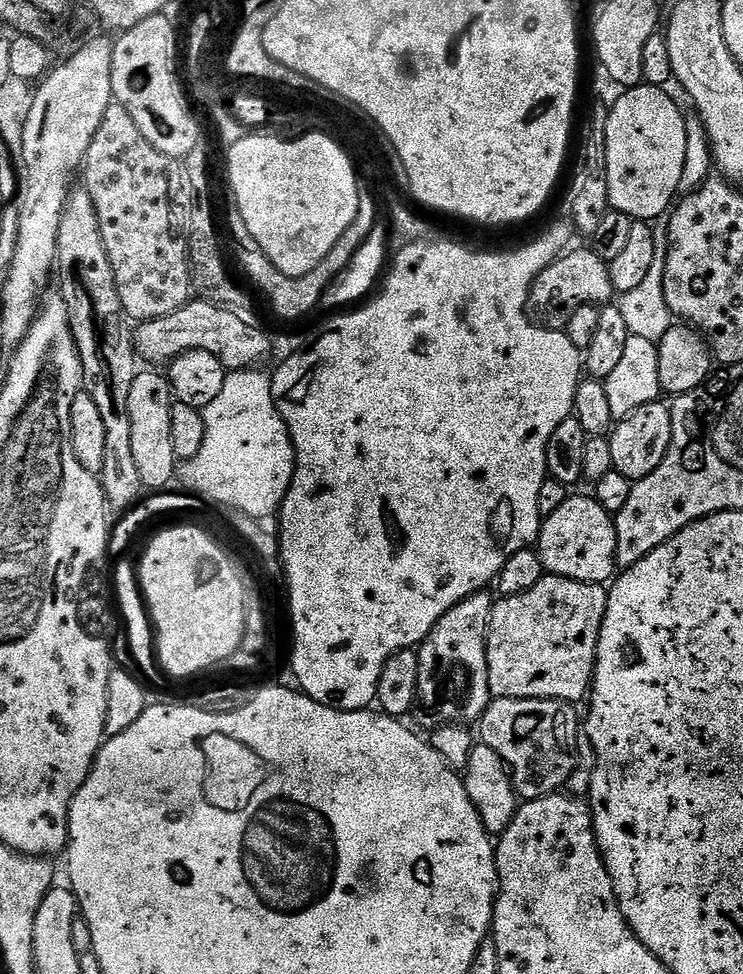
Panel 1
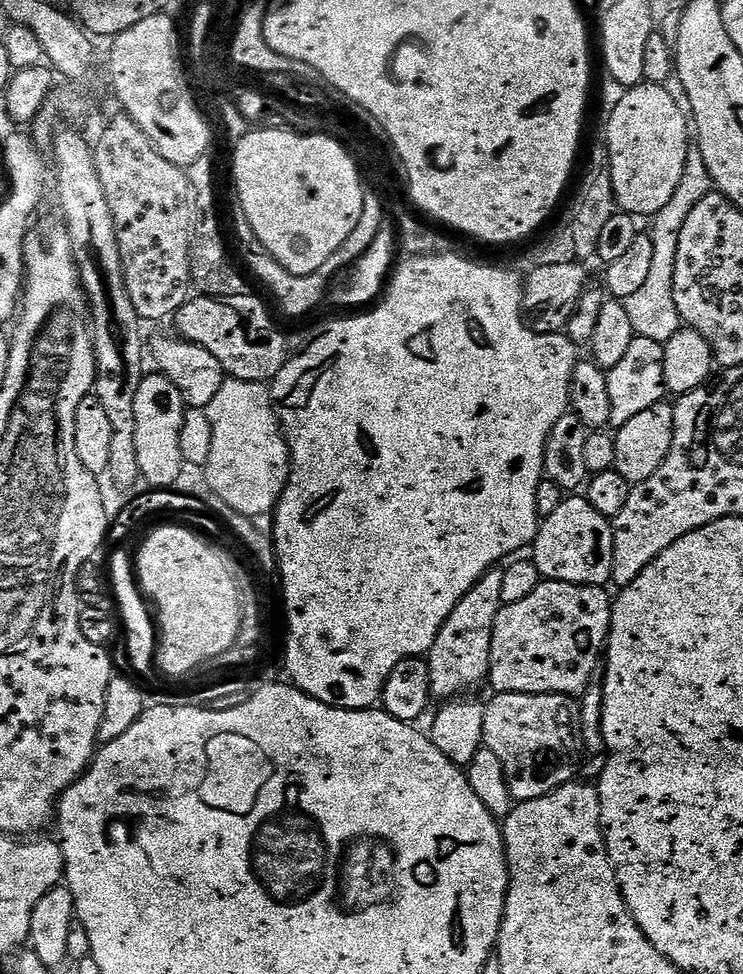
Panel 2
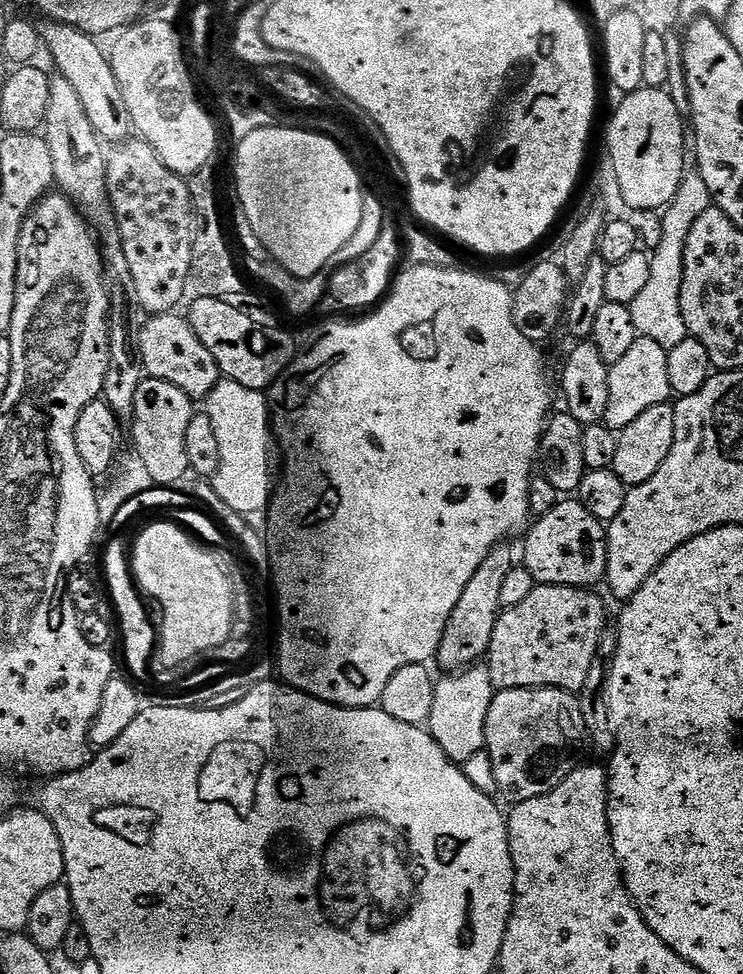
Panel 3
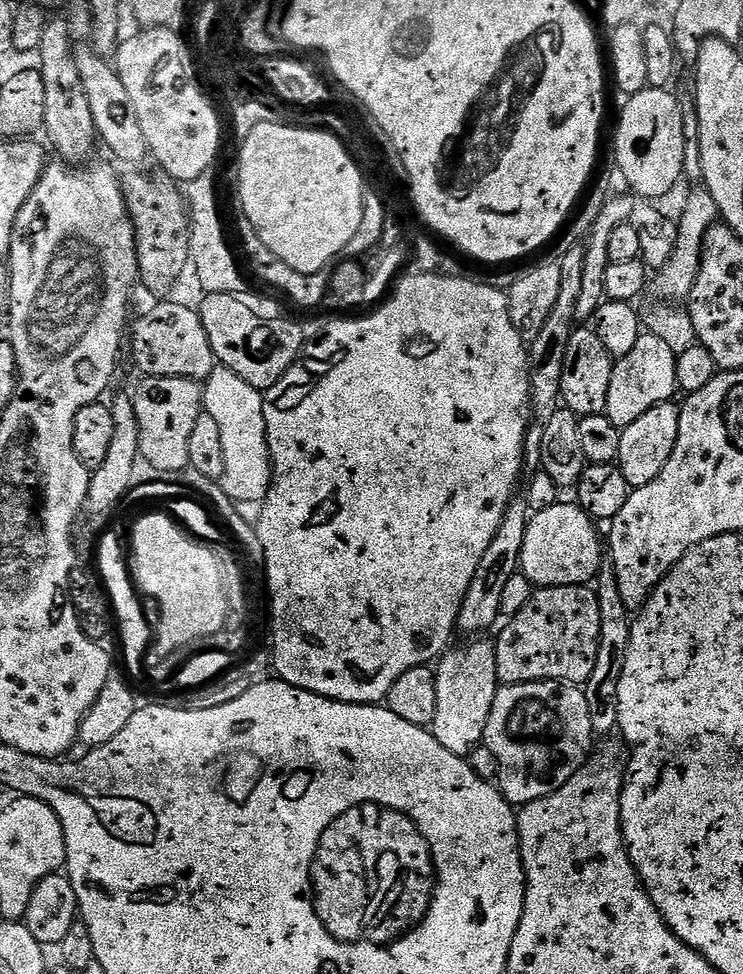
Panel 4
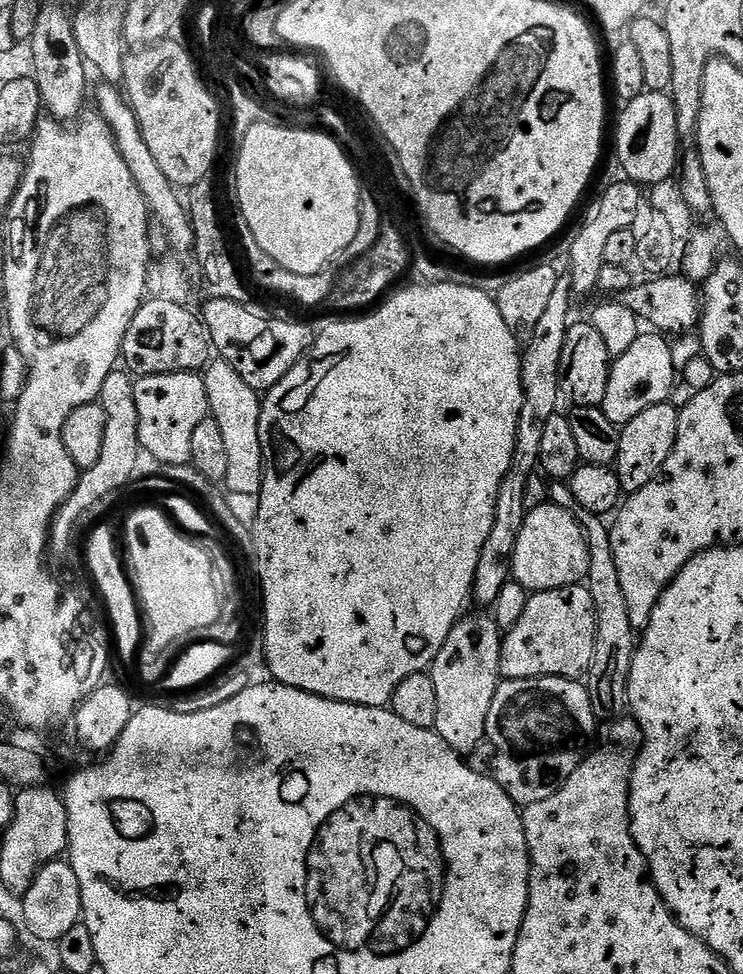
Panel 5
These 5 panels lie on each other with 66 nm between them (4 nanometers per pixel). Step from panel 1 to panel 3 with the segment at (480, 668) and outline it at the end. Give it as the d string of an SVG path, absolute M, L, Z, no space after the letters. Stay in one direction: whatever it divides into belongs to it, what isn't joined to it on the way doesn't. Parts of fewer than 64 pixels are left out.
M508 546L495 548L474 570L474 578L466 590L462 590L462 598L458 598L458 606L454 606L454 614L450 614L450 622L446 622L446 630L442 634L442 642L438 646L434 660L440 663L444 670L459 670L475 665L479 658L487 657L490 638L494 638L494 626L501 614L502 586L506 582L506 574L514 566L512 552Z

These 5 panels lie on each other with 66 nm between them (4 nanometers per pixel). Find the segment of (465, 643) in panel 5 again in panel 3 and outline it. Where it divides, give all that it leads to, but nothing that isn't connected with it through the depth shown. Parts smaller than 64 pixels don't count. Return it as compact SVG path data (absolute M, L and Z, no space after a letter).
M484 666L461 668L436 680L434 706L430 710L426 730L452 761L463 764L474 754L485 751L486 714L492 705L493 695L490 674Z

